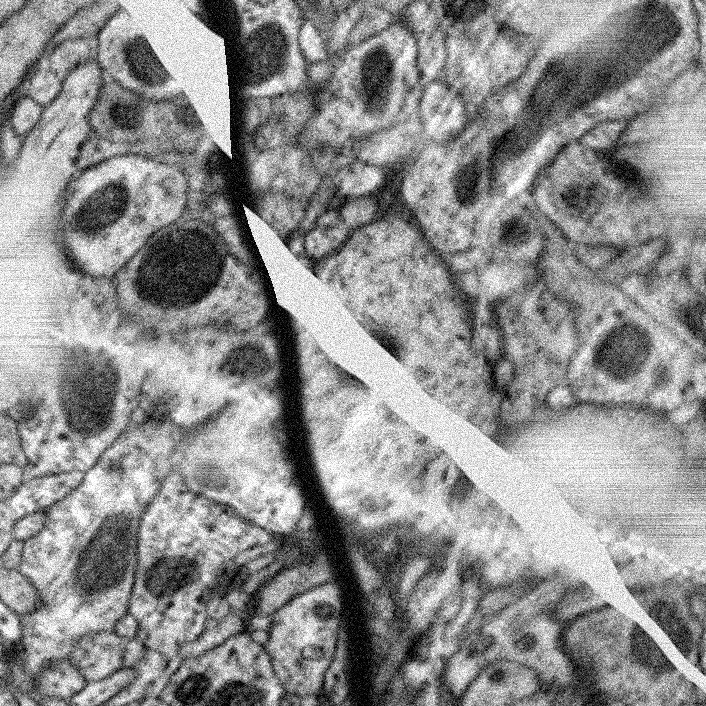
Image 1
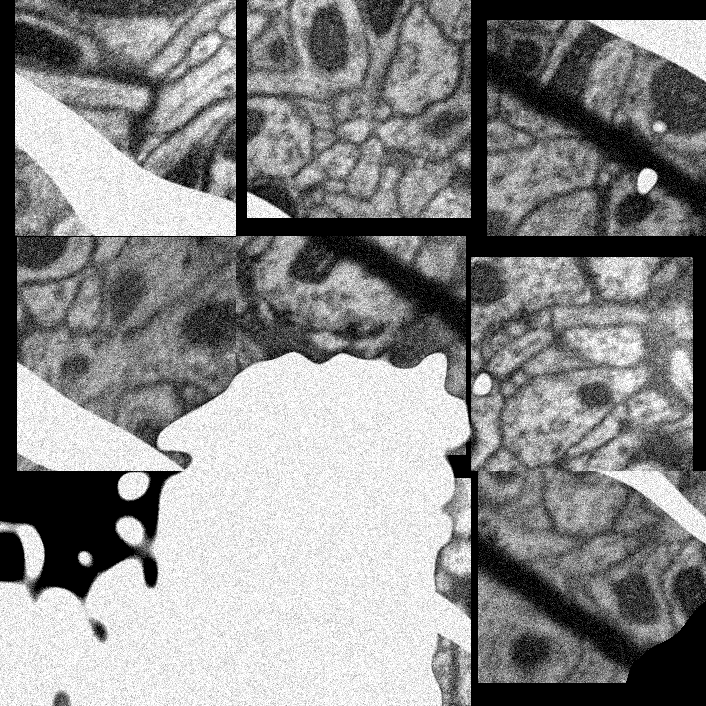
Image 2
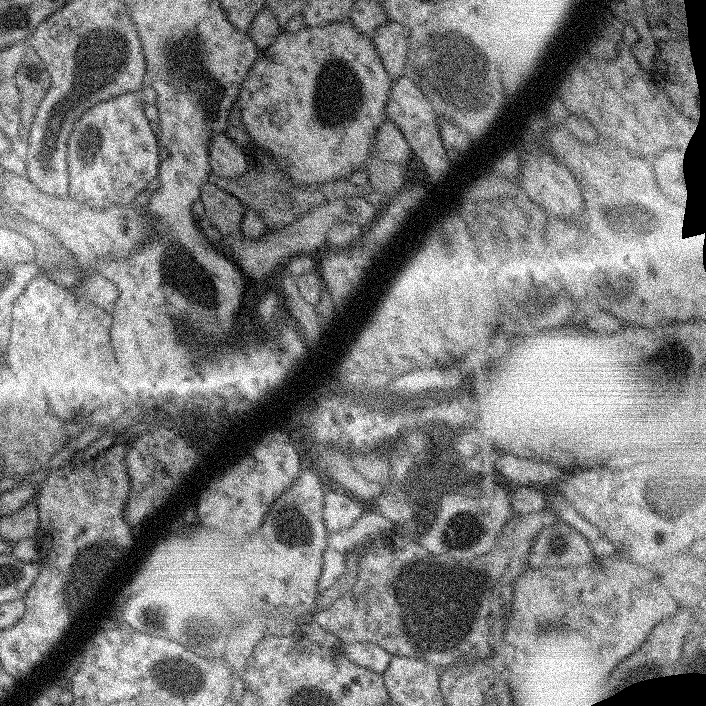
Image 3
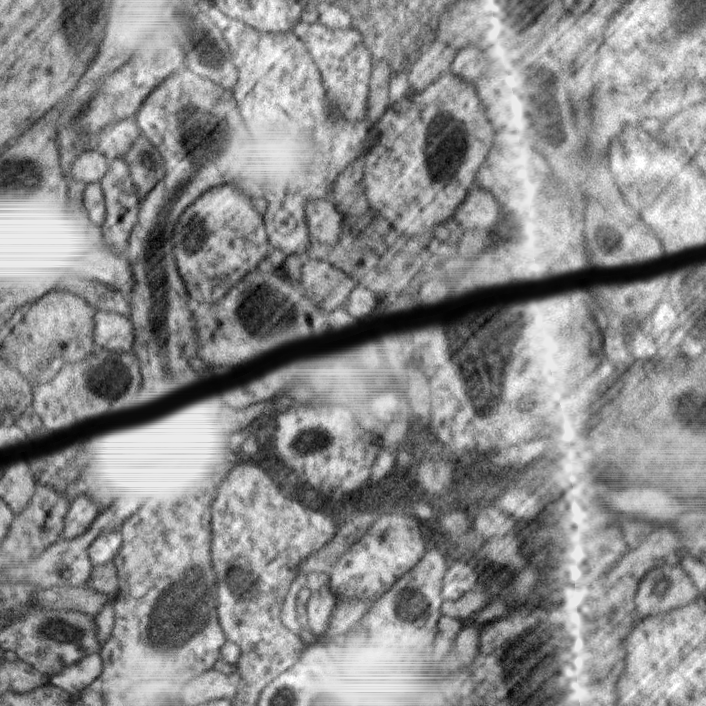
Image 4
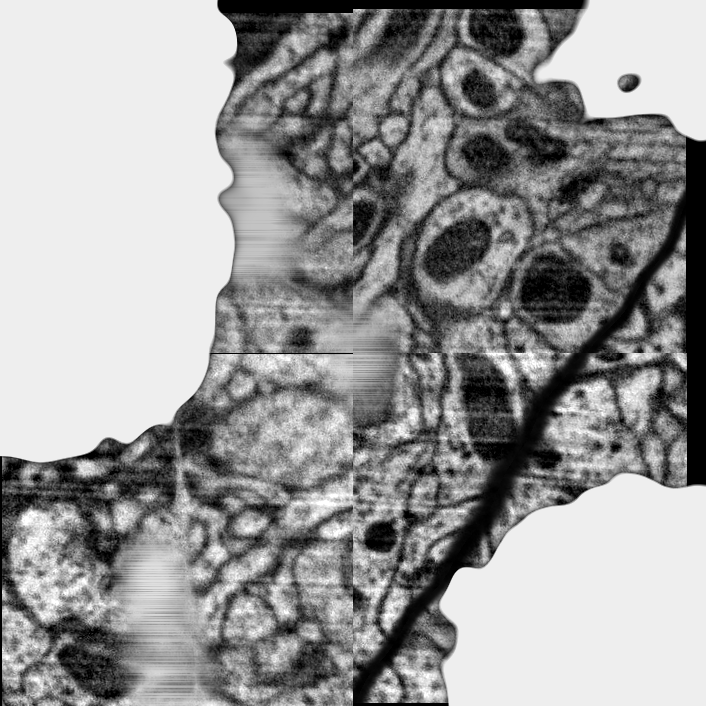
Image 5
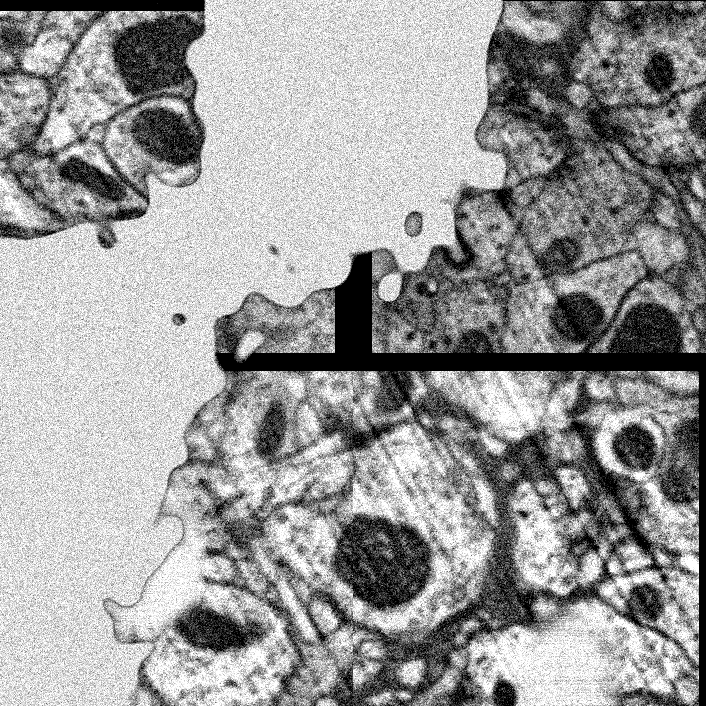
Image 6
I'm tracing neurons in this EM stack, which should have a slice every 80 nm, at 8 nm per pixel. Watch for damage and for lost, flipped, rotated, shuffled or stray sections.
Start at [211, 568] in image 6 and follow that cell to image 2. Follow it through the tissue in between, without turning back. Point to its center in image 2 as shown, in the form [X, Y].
[459, 559]

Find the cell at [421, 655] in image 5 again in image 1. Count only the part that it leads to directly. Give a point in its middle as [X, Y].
[60, 681]

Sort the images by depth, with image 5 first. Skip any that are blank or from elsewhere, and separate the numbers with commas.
5, 1, 2, 4, 3, 6

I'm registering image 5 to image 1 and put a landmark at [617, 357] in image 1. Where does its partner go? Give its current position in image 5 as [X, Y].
[300, 346]

